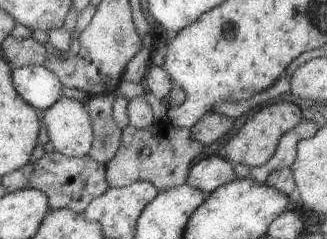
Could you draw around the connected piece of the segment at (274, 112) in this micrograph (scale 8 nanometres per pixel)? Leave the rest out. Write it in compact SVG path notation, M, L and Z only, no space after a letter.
M274 99L261 107L241 125L235 135L227 139L223 148L225 150L224 158L231 164L243 164L251 167L263 165L272 156L281 135L290 130L301 117L296 105Z

